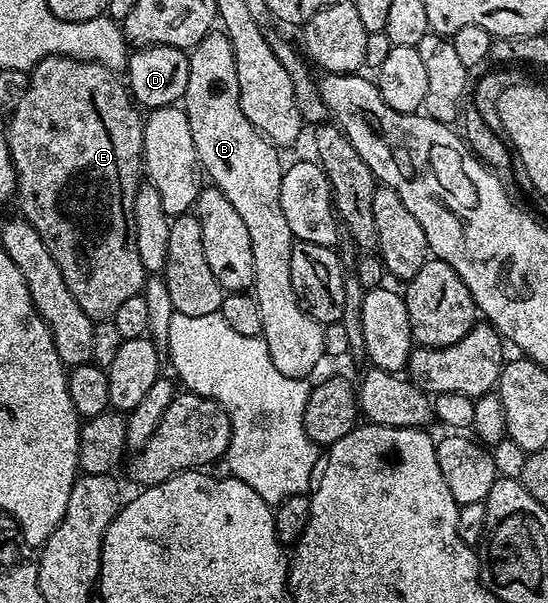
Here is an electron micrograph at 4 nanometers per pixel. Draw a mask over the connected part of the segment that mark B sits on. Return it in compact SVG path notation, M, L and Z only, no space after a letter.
M222 32L207 34L198 42L189 54L189 84L183 93L182 105L187 111L189 128L193 128L193 144L197 148L200 167L211 177L210 181L237 208L245 228L249 228L249 240L253 240L253 268L255 285L253 293L257 308L261 308L262 340L269 348L273 368L290 378L306 379L307 374L315 370L315 365L325 358L323 346L324 323L310 318L299 298L293 292L291 279L291 248L293 239L289 223L285 221L285 212L281 212L279 193L285 169L279 163L280 151L268 142L258 130L249 124L245 112L241 112L239 89L237 88L237 68L233 60L233 44Z

